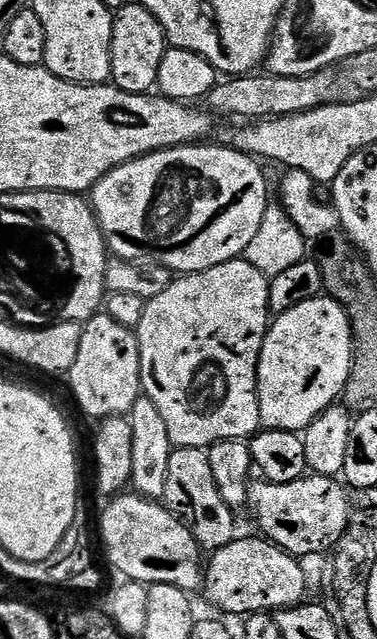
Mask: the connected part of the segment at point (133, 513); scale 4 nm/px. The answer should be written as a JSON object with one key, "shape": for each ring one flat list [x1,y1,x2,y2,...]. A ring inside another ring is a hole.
{"shape":[[122,493,110,503,101,515,101,539,110,565,121,577,146,585,175,585,190,593,202,590,205,567,201,546,168,507,136,493]]}

